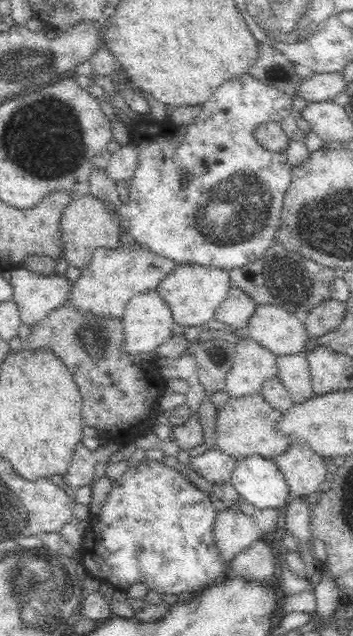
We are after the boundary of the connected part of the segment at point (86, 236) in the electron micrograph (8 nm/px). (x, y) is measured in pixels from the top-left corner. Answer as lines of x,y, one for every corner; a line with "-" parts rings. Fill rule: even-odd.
92,197
75,198
67,205
62,216
62,238
66,249
61,258
64,258
70,266
83,270
89,263
93,252
97,248
115,249
119,248
119,241
124,233
127,233
126,220
119,210
111,210
105,201

